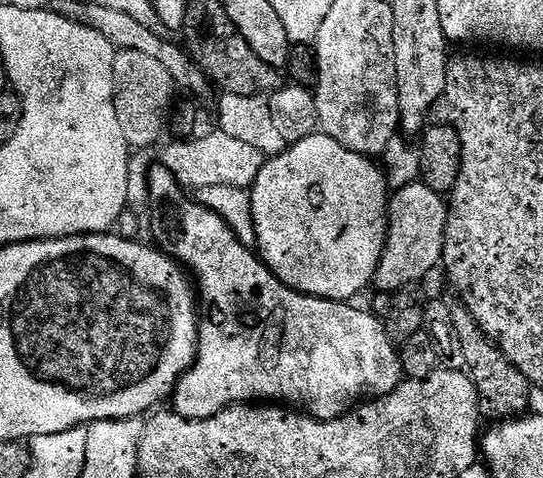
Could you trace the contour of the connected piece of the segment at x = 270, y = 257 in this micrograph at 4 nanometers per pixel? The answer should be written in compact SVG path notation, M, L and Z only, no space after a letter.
M324 133L287 145L283 154L267 157L250 190L252 216L258 237L257 253L279 280L314 298L349 303L373 283L380 256L386 247L388 183L373 157L345 150Z

